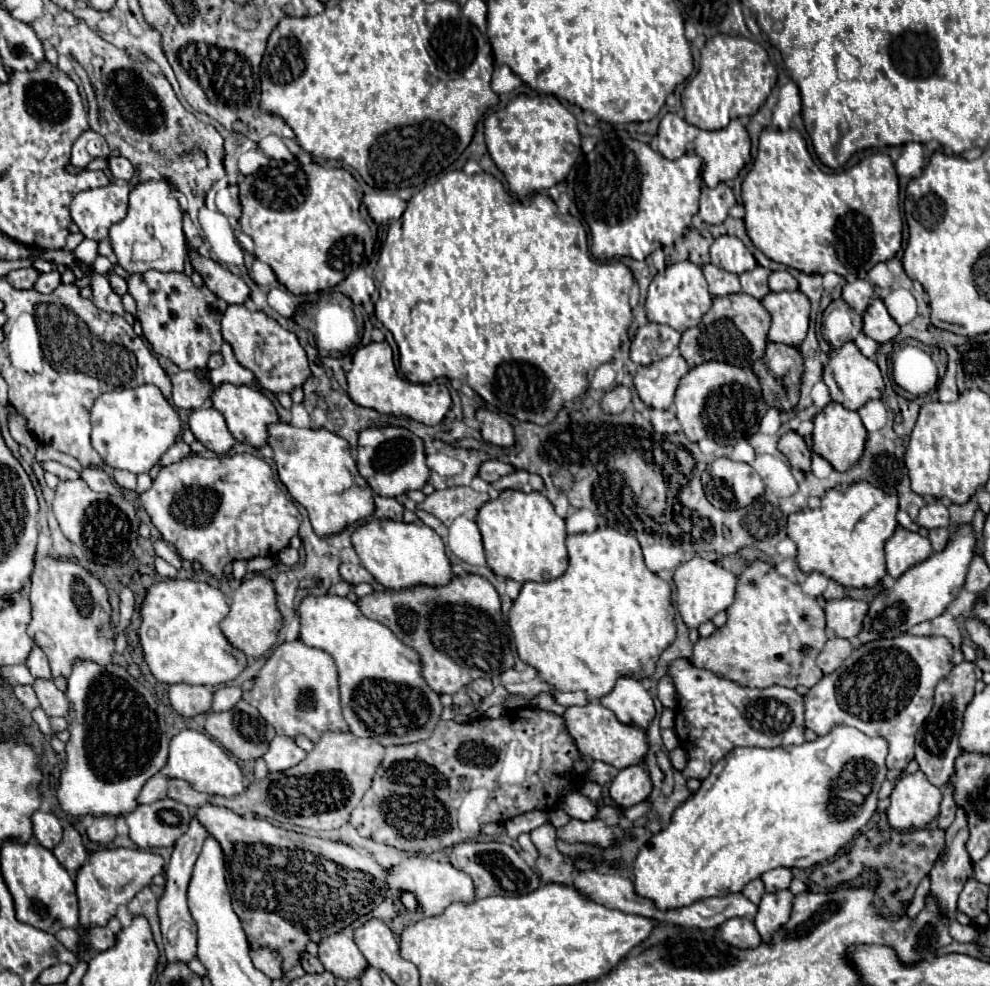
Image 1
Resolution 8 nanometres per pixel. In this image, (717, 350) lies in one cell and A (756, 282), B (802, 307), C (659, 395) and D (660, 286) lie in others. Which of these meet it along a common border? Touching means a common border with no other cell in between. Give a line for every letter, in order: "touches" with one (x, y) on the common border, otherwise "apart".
A: touches (750, 295)
B: touches (770, 318)
C: touches (683, 358)
D: touches (701, 317)

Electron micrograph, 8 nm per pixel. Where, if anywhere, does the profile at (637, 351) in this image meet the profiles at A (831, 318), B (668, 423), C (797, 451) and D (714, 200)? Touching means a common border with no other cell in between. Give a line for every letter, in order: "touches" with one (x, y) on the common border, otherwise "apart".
A: apart
B: apart
C: apart
D: apart

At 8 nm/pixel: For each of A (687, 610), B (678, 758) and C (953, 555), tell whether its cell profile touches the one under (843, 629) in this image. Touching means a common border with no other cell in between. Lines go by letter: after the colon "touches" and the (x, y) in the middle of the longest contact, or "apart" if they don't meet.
A: apart
B: apart
C: touches (862, 622)

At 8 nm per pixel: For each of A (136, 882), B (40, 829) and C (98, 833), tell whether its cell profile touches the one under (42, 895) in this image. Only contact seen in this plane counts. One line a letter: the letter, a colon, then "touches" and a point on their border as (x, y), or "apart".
A: touches (76, 899)
B: touches (42, 845)
C: apart

